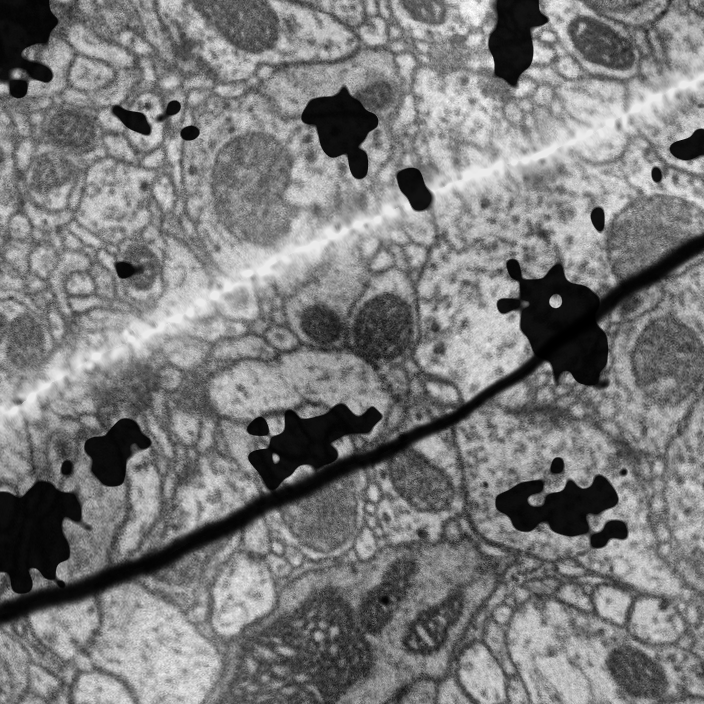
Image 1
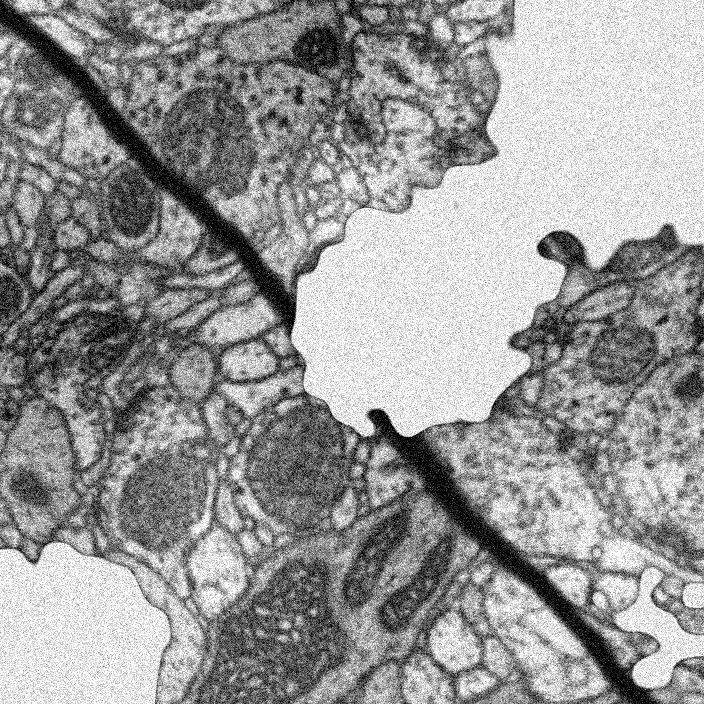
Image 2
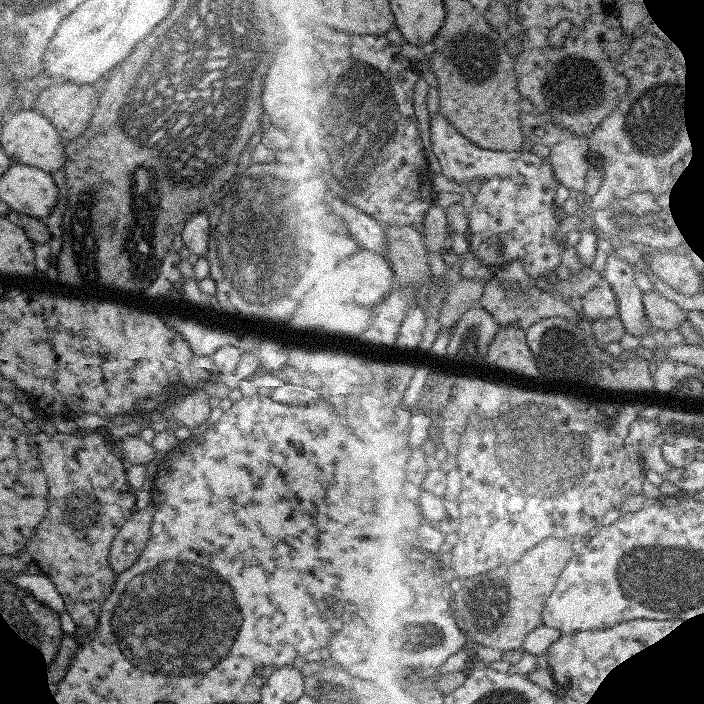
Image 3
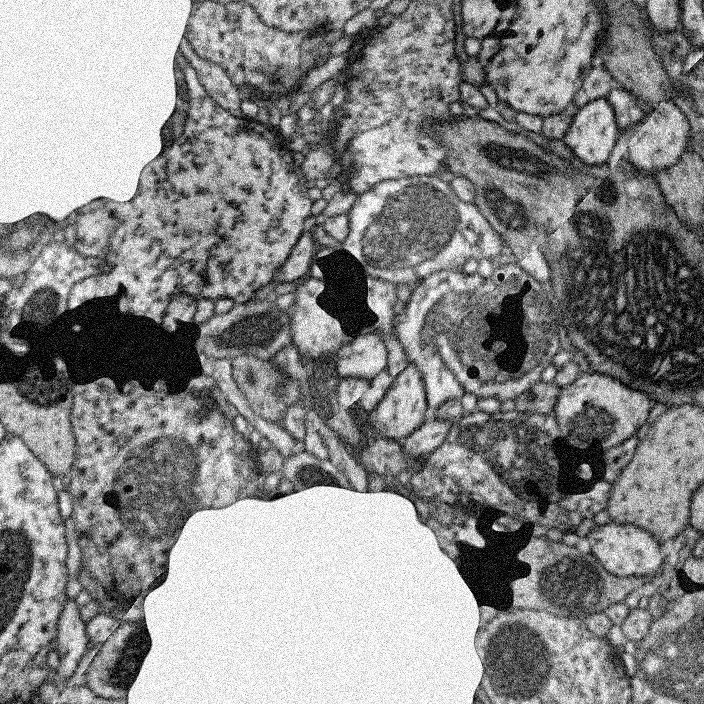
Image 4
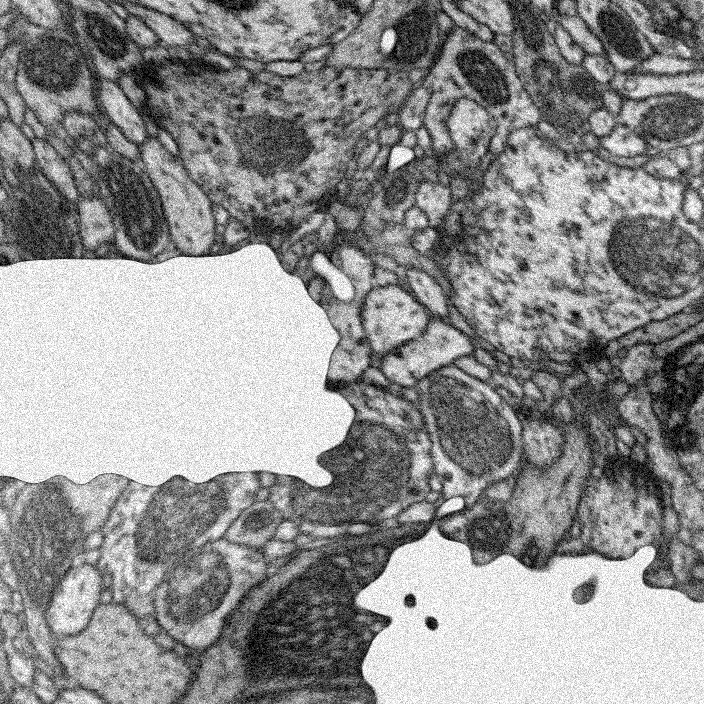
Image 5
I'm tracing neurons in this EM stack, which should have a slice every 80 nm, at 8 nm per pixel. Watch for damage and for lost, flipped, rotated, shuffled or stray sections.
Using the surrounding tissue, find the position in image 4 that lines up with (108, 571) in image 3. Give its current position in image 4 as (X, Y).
(199, 56)

